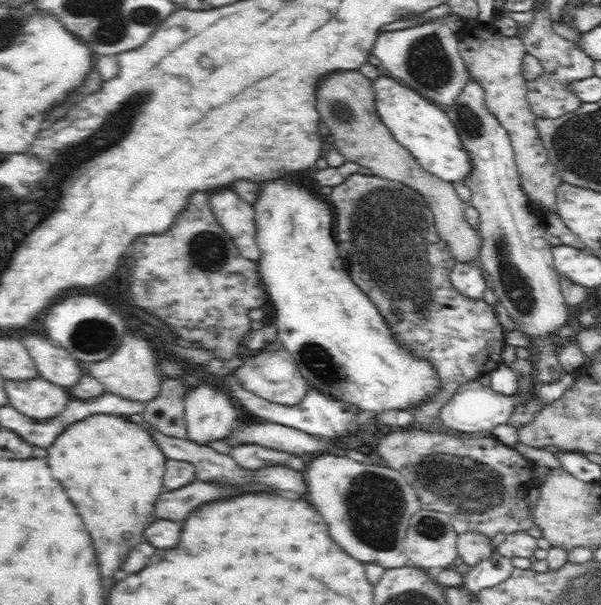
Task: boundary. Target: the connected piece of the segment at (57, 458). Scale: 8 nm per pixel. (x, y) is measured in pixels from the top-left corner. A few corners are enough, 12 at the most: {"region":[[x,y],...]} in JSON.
{"region":[[97,413],[47,450],[103,577],[141,543],[165,460],[130,416]]}

